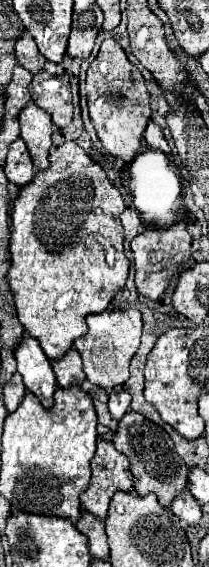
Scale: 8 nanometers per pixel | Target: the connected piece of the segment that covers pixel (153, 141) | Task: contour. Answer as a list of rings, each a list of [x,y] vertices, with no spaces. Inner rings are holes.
[[[153,120],[147,124],[147,130],[145,130],[145,136],[143,136],[143,138],[145,138],[145,142],[147,142],[151,148],[157,148],[157,150],[169,154],[169,144],[167,144],[161,128],[159,128]]]

